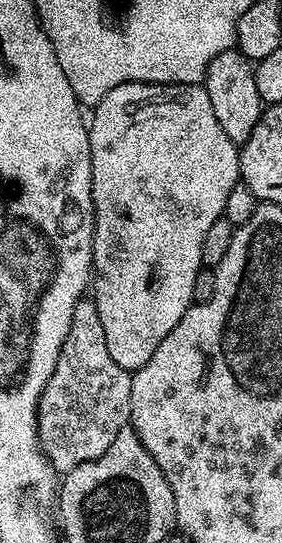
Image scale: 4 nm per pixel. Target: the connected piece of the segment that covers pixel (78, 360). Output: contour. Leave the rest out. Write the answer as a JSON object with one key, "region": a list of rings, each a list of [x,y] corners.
{"region":[[[87,297],[80,299],[73,309],[71,328],[53,369],[53,377],[49,377],[39,398],[39,443],[56,472],[66,473],[77,469],[77,465],[85,465],[85,461],[101,457],[101,453],[109,449],[113,437],[128,426],[131,417],[131,377],[132,372],[121,369],[121,365],[109,357],[109,349],[105,346],[105,328],[101,325],[101,317],[97,317],[94,302]]]}

